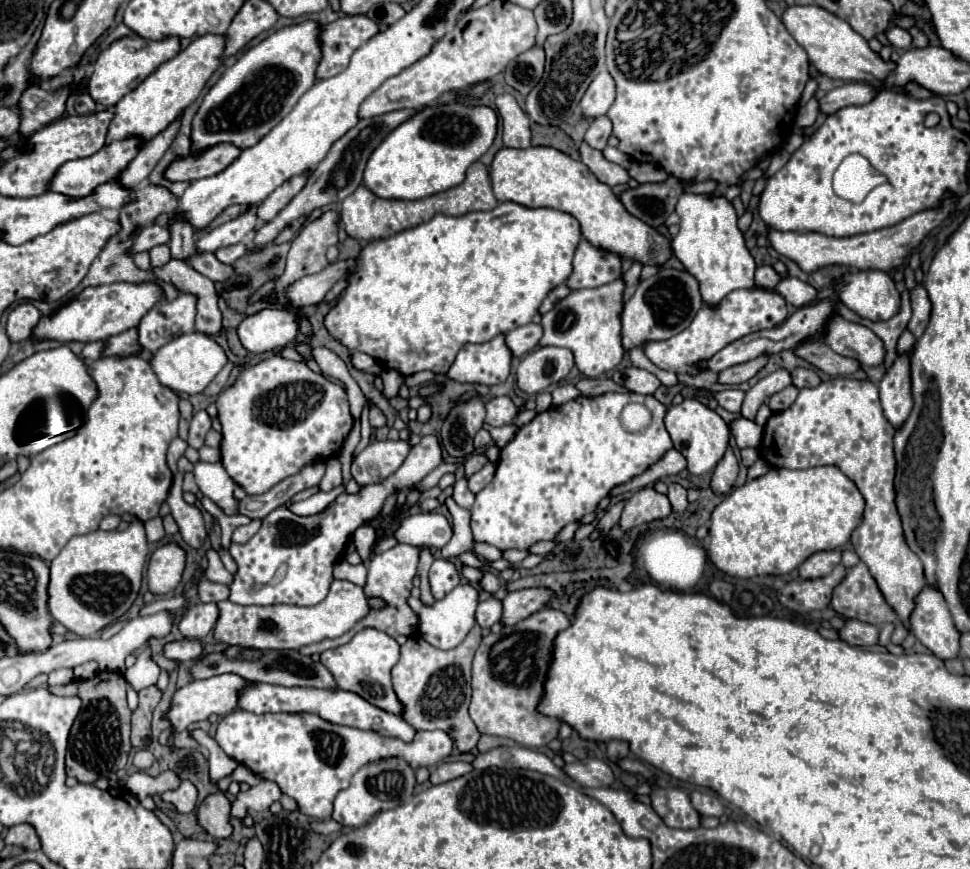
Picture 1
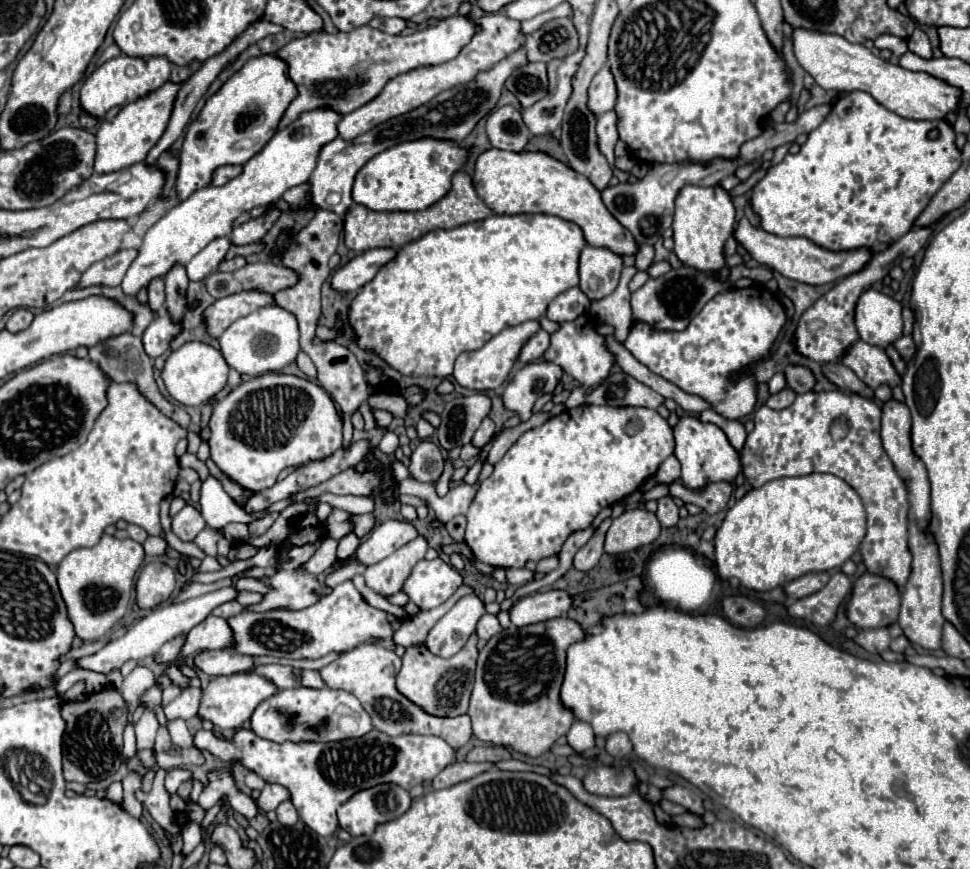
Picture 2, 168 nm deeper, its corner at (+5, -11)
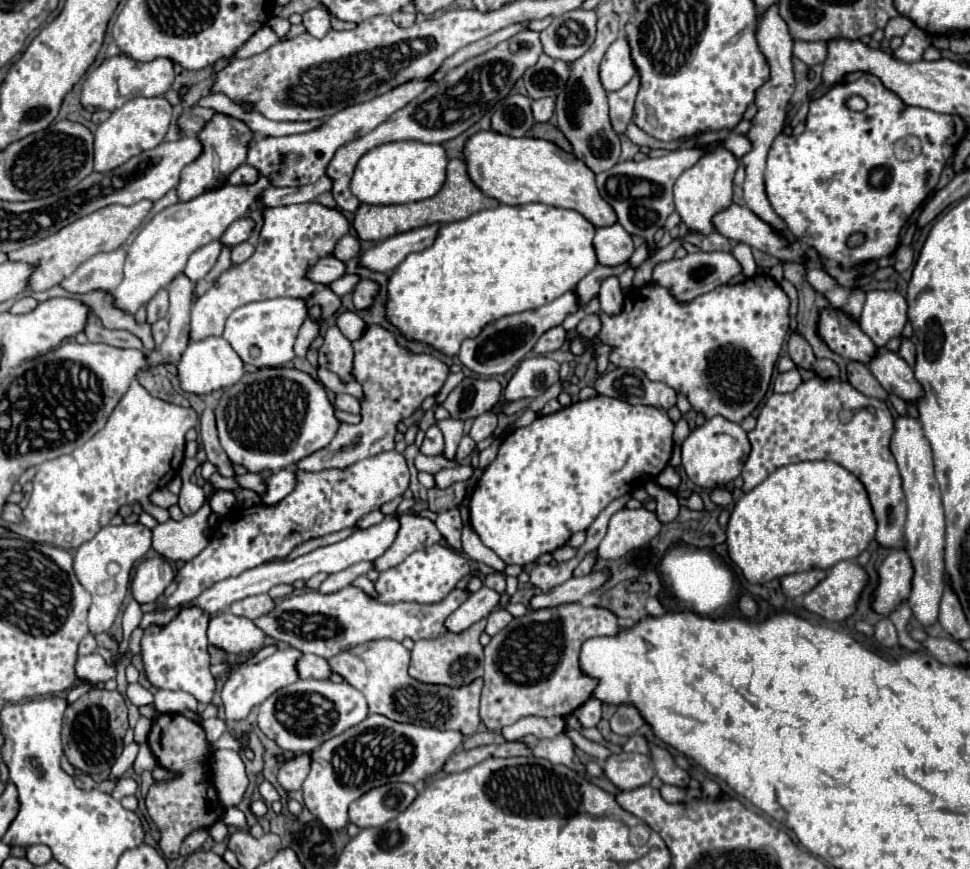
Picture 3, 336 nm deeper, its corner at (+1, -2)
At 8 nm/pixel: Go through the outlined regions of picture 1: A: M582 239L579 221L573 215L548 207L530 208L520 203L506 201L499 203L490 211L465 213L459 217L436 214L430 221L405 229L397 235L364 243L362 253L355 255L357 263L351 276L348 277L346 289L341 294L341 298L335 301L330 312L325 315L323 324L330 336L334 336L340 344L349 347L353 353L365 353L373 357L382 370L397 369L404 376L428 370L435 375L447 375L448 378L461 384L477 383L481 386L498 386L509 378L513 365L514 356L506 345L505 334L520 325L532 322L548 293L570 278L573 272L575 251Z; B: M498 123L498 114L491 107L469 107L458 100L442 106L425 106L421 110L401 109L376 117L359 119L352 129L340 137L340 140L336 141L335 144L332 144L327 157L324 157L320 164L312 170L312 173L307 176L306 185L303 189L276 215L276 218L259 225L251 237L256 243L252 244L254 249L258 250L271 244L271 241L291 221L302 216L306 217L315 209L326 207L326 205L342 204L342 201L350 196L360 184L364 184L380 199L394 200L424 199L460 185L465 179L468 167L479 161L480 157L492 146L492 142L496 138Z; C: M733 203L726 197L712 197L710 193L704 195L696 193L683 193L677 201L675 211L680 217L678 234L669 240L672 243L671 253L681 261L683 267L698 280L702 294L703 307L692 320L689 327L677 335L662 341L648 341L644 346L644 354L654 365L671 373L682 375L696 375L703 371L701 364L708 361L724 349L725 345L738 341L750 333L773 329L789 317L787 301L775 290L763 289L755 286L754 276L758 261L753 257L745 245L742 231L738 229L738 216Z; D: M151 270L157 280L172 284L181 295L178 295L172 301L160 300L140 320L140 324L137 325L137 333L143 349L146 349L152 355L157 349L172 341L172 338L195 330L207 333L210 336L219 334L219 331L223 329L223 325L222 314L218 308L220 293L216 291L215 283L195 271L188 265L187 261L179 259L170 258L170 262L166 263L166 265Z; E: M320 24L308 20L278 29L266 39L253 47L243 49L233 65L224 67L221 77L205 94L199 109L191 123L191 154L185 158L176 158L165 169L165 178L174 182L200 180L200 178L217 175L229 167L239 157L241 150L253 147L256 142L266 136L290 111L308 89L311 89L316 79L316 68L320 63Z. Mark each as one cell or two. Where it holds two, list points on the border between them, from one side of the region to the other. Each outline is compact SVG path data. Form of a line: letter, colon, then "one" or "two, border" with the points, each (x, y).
A: two, border (504, 334), (500, 332), (484, 342), (465, 343), (457, 351), (447, 374)
B: two, border (419, 111), (401, 122), (371, 152), (366, 159), (362, 173), (363, 183)
C: two, border (755, 286), (735, 288), (717, 304), (705, 304)
D: two, border (181, 294), (183, 292), (190, 292), (195, 297), (195, 329)
E: two, border (241, 149), (229, 142), (220, 142), (201, 152), (191, 154)

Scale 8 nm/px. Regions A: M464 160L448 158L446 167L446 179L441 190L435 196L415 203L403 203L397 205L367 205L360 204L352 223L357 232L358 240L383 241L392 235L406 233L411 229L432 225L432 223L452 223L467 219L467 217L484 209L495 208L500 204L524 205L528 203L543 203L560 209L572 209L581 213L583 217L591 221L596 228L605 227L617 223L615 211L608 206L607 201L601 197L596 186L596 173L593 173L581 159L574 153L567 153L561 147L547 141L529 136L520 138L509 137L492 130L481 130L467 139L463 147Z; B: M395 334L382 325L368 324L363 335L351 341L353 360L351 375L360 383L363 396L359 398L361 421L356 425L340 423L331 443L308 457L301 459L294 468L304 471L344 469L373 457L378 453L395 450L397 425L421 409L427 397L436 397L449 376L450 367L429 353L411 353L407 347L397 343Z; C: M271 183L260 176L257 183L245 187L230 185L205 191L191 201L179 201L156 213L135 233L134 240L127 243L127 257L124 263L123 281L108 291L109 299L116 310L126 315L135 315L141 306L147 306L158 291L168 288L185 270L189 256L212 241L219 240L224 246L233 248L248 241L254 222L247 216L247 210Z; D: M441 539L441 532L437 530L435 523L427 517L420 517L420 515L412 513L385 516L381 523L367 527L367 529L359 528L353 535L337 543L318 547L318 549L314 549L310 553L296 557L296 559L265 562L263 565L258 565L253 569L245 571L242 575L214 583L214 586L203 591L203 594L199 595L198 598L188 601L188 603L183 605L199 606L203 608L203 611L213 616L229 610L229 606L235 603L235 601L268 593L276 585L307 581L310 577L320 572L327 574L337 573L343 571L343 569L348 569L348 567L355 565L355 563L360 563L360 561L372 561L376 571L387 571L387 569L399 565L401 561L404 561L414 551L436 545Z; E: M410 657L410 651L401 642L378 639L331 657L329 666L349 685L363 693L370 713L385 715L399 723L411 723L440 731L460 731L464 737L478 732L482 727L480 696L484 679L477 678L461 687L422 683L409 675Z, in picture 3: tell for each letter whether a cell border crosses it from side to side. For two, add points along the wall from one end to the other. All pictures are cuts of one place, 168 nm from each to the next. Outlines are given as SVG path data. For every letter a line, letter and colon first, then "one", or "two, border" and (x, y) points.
A: two, border (464, 160), (466, 173), (470, 180), (483, 193), (494, 198), (499, 204)
B: one
C: two, border (246, 215), (237, 218), (218, 239)
D: two, border (398, 516), (398, 530), (394, 539), (374, 562)
E: one

